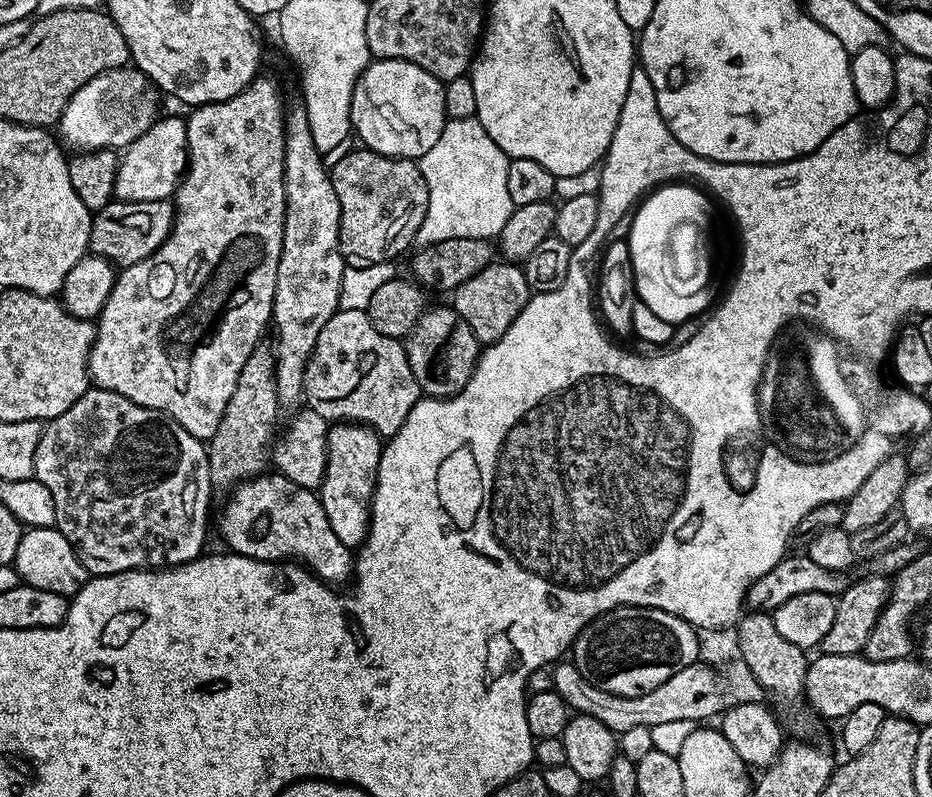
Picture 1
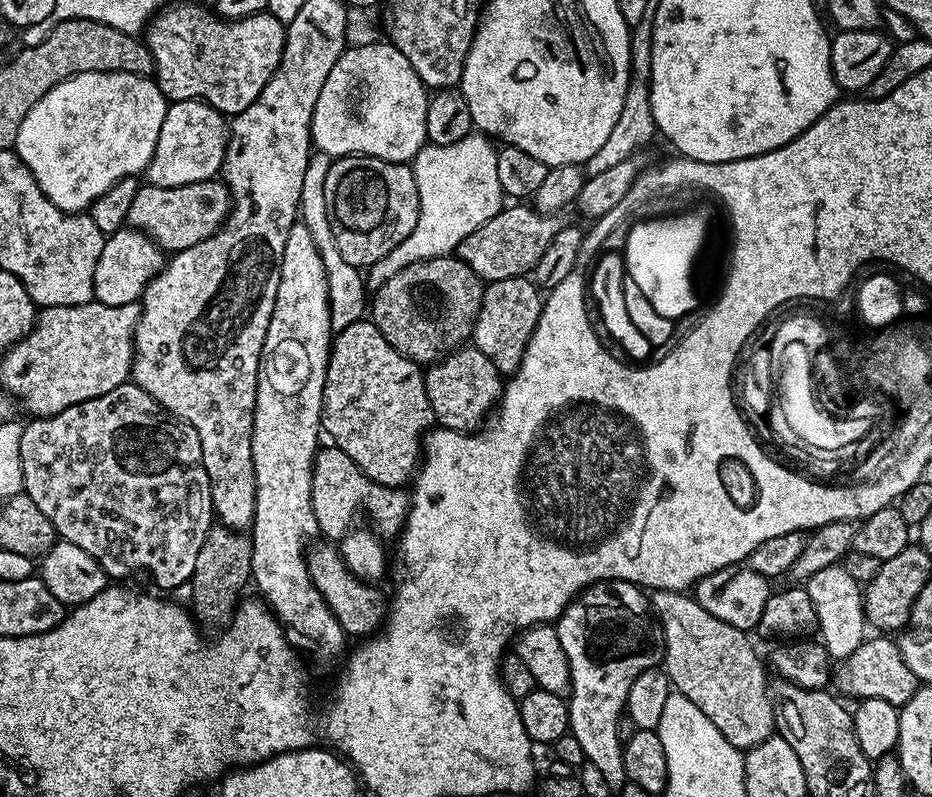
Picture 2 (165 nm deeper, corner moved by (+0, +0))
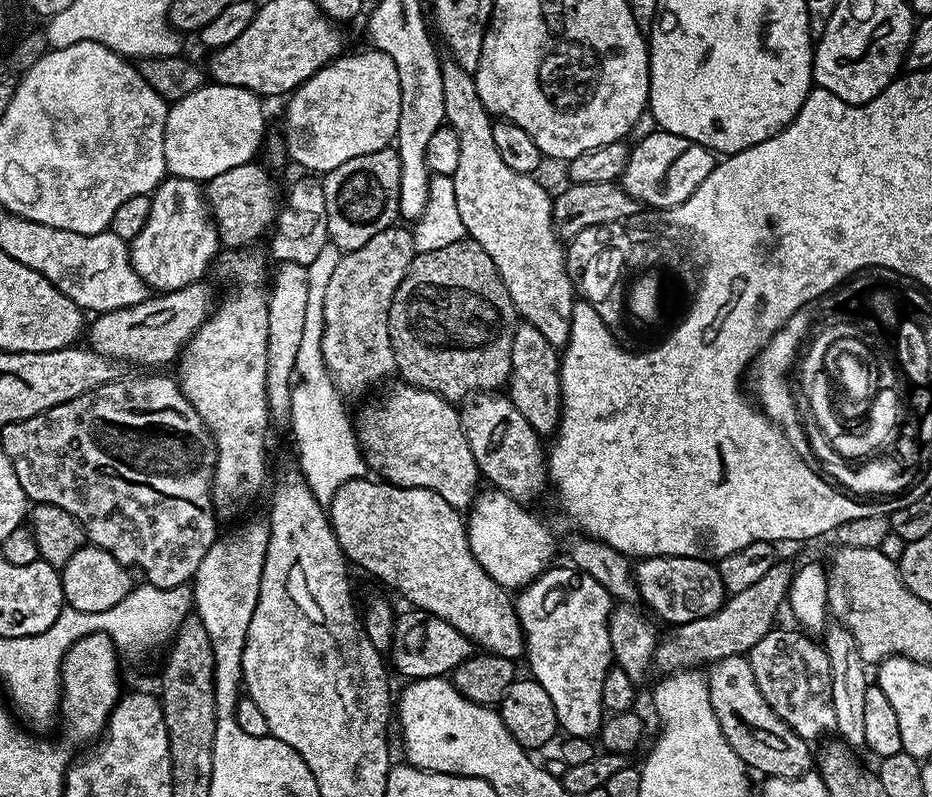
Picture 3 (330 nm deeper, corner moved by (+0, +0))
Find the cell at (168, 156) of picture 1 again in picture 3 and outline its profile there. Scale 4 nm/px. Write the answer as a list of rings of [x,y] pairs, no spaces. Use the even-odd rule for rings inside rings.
[[[215,82],[205,83],[194,94],[175,101],[168,109],[164,135],[168,172],[187,180],[207,182],[218,174],[226,174],[226,170],[234,170],[234,166],[249,163],[266,140],[264,108],[260,104],[261,97],[255,92]]]

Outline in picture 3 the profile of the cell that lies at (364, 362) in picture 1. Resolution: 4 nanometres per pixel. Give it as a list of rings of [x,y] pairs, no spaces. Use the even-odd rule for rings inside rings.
[[[396,382],[388,396],[366,405],[360,413],[355,413],[354,425],[363,461],[381,481],[396,484],[400,488],[434,490],[442,494],[450,506],[461,510],[471,509],[478,495],[476,483],[481,483],[482,477],[474,462],[474,454],[470,454],[470,442],[466,442],[460,413],[453,401],[425,388],[416,388],[413,384]]]

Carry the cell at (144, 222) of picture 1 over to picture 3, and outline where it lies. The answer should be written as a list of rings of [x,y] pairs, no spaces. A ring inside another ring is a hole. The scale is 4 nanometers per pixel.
[[[257,162],[234,166],[226,174],[218,174],[206,184],[206,203],[220,236],[221,245],[228,250],[239,250],[255,245],[256,239],[273,227],[277,218],[276,184],[272,176]]]

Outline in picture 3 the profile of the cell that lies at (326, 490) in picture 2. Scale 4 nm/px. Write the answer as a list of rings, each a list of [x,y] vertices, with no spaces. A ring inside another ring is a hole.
[[[376,478],[354,479],[338,488],[326,511],[338,538],[338,546],[344,552],[344,559],[355,567],[357,564],[365,568],[386,587],[393,588],[408,603],[405,605],[434,614],[442,618],[442,622],[450,622],[454,630],[466,634],[473,645],[485,652],[493,652],[515,661],[525,655],[524,631],[509,589],[494,582],[494,578],[490,578],[490,574],[478,566],[470,551],[468,526],[461,509],[450,506],[442,494],[425,488],[400,488]]]

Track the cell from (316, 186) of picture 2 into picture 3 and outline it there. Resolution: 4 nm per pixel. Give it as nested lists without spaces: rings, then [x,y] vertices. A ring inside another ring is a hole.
[[[329,242],[307,267],[308,297],[304,333],[296,356],[289,419],[298,446],[298,470],[310,486],[311,493],[323,506],[331,503],[342,484],[361,479],[368,472],[363,452],[359,449],[353,419],[350,412],[348,416],[342,402],[343,395],[329,374],[321,348],[325,332],[326,287],[330,284],[341,255],[340,249]]]

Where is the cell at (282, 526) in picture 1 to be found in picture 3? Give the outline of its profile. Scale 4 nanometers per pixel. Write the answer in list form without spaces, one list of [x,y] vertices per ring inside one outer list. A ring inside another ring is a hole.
[[[404,610],[396,618],[396,625],[392,631],[392,646],[390,649],[390,664],[397,668],[402,675],[408,676],[409,681],[435,676],[448,676],[466,658],[474,655],[474,645],[450,622],[442,622],[429,612],[419,610]]]

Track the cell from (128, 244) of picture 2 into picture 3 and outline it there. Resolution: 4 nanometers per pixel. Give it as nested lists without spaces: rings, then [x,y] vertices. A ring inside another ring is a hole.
[[[172,176],[160,181],[151,193],[150,218],[130,241],[132,265],[149,289],[157,293],[173,292],[182,286],[203,281],[204,271],[213,267],[221,247],[220,236],[208,211],[202,188],[197,181]]]

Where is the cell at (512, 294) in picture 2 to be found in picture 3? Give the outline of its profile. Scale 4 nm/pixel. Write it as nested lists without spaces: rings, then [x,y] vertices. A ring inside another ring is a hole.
[[[517,323],[514,346],[510,350],[510,374],[506,385],[506,395],[518,406],[522,418],[538,434],[555,433],[560,425],[560,356],[558,349],[533,324]]]

